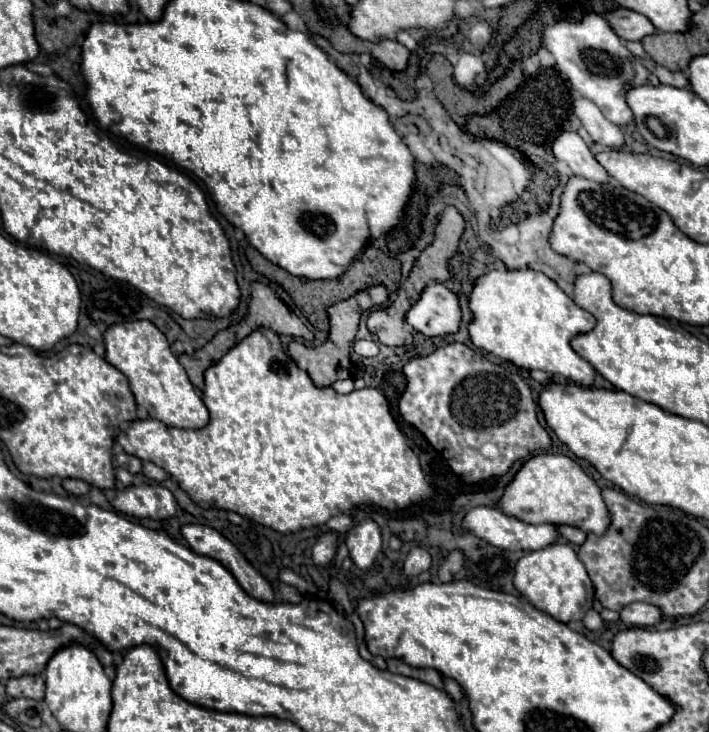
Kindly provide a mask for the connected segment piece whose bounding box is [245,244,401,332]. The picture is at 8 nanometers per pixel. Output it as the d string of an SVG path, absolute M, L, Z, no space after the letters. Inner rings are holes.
M371 244L363 250L361 258L357 258L357 260L351 264L351 268L349 268L343 276L339 276L339 278L335 278L335 280L317 280L317 282L301 280L301 278L297 278L297 276L291 276L287 270L275 266L273 262L269 262L267 258L263 258L263 256L261 256L255 248L251 248L251 246L245 248L245 256L247 256L251 268L253 268L255 272L263 274L265 278L269 278L271 282L277 282L277 284L295 300L295 304L299 306L299 310L303 312L303 316L313 324L313 328L317 328L317 330L321 330L321 332L327 332L327 330L329 330L329 320L327 320L327 312L325 312L327 306L335 304L335 302L339 302L339 300L345 300L345 298L353 296L353 294L359 292L359 290L365 290L367 284L369 284L369 286L373 286L373 284L383 284L389 292L395 292L395 290L399 288L399 284L401 284L401 262L399 262L397 258L389 258L389 256L383 254L377 246L371 246Z

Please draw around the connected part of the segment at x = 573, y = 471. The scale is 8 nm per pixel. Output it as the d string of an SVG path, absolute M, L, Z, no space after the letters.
M551 452L533 456L519 468L513 480L503 488L497 510L527 524L567 524L583 532L593 532L597 536L603 534L609 524L607 506L595 480L591 480L569 456Z

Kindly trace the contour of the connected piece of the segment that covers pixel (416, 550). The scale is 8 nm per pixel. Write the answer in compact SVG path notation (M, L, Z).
M413 546L405 558L405 574L417 576L419 572L431 567L432 558L428 550L421 546Z

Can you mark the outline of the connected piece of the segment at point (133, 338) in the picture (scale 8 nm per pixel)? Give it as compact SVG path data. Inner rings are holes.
M149 320L111 324L105 334L105 360L123 372L131 384L131 392L139 406L145 406L149 416L175 428L201 428L209 420L199 392L189 382L187 372L169 350L167 338Z

